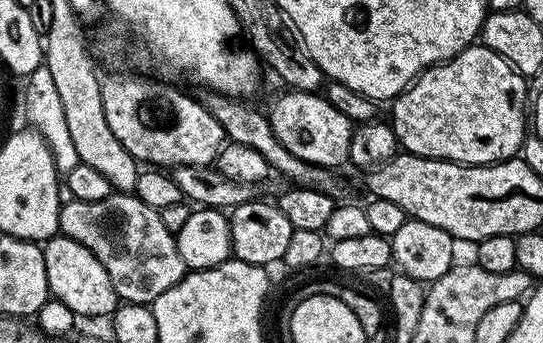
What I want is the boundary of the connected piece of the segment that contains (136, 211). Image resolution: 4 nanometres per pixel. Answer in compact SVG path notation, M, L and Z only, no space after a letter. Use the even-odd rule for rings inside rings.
M114 193L103 201L66 198L57 229L99 257L99 265L107 269L118 300L125 303L156 304L187 273L183 257L179 257L176 235L167 233L161 212L151 205L143 205L136 194Z

